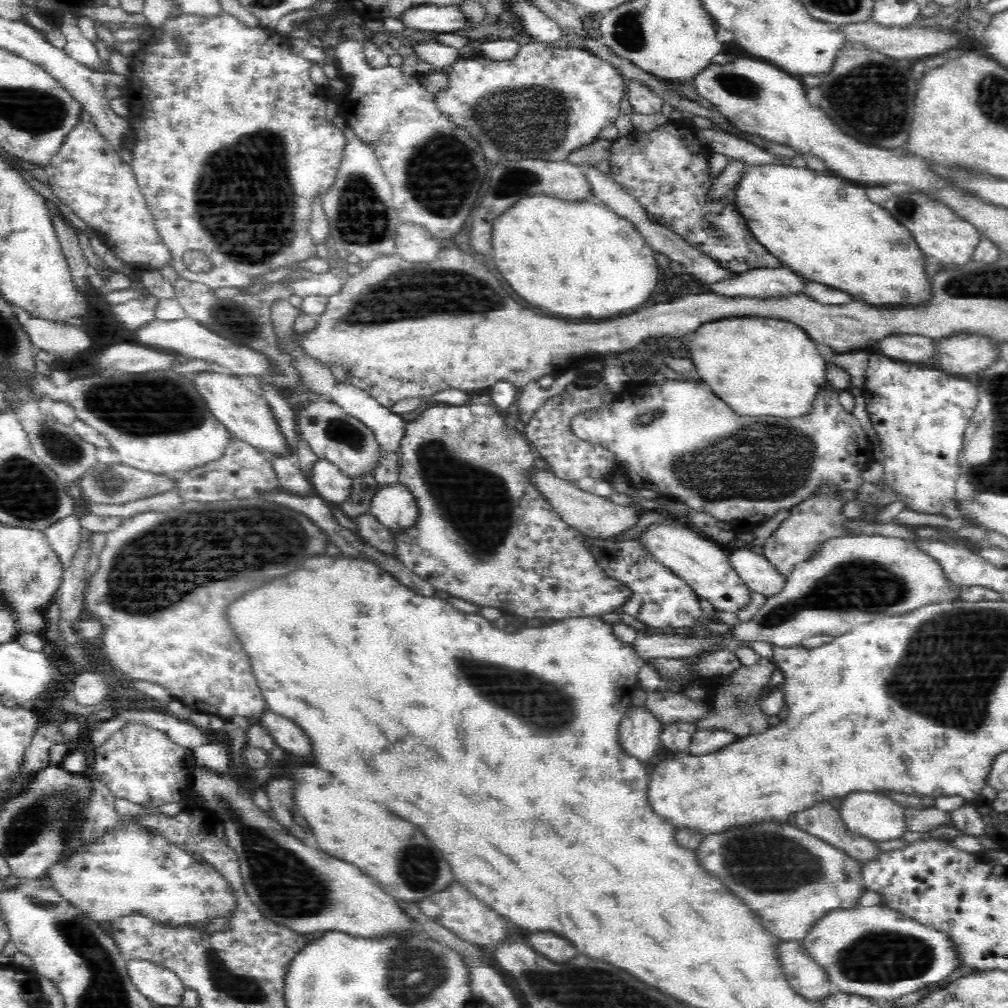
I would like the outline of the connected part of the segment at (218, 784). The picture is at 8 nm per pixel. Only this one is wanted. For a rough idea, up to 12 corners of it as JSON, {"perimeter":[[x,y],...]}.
{"perimeter":[[196,772],[246,892],[296,932],[418,931],[372,876]]}

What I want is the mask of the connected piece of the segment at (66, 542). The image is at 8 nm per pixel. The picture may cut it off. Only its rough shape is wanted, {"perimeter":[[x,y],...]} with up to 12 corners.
{"perimeter":[[71,515],[44,529],[64,569],[81,546],[79,519]]}

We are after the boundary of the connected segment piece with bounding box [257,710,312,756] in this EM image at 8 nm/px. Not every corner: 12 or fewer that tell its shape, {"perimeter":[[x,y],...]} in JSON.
{"perimeter":[[266,710],[257,720],[292,754],[312,752],[310,738],[287,716]]}

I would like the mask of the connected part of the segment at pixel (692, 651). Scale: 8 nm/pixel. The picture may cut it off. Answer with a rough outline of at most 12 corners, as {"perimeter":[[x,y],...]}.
{"perimeter":[[638,631],[632,643],[643,660],[701,658],[720,648],[704,638]]}

